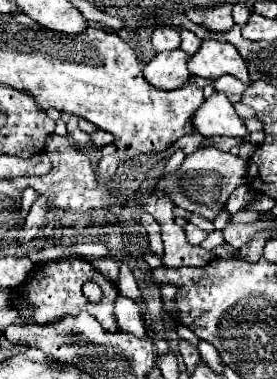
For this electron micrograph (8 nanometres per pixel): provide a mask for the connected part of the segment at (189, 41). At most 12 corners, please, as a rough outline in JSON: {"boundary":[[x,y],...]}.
{"boundary":[[182,30],[182,50],[186,54],[196,54],[202,40]]}

